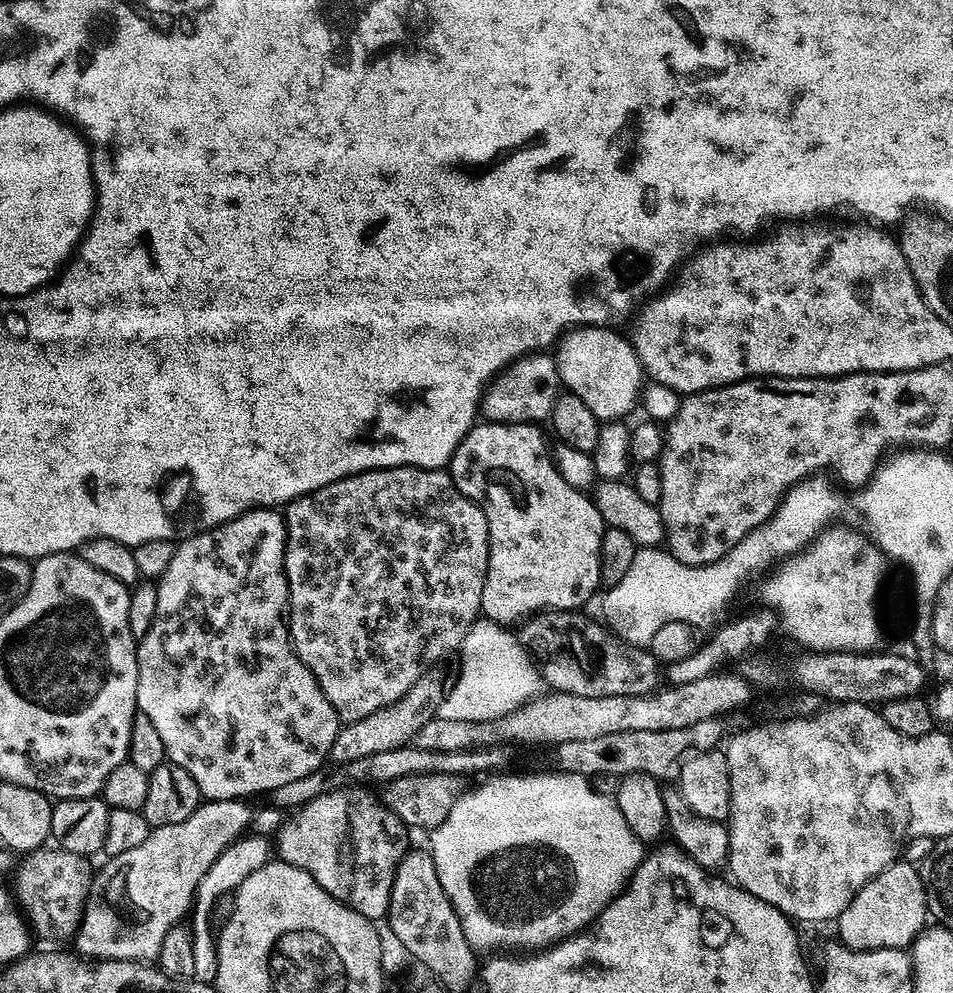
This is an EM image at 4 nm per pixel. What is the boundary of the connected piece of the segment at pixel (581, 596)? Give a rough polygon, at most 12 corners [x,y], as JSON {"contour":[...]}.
{"contour":[[535,423],[450,461],[486,514],[480,611],[515,625],[601,587],[606,525]]}

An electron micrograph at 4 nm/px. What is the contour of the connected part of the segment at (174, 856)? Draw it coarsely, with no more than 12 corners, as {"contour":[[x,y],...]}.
{"contour":[[201,802],[111,857],[81,957],[155,961],[203,875],[249,829]]}

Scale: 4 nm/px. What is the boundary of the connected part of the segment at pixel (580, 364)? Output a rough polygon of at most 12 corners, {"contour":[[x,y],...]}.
{"contour":[[573,326],[554,348],[561,385],[596,419],[637,407],[642,369],[608,326]]}

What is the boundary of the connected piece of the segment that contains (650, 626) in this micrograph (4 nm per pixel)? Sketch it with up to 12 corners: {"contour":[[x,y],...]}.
{"contour":[[756,528],[717,562],[639,547],[605,623],[636,647],[670,622],[713,627],[772,566]]}

